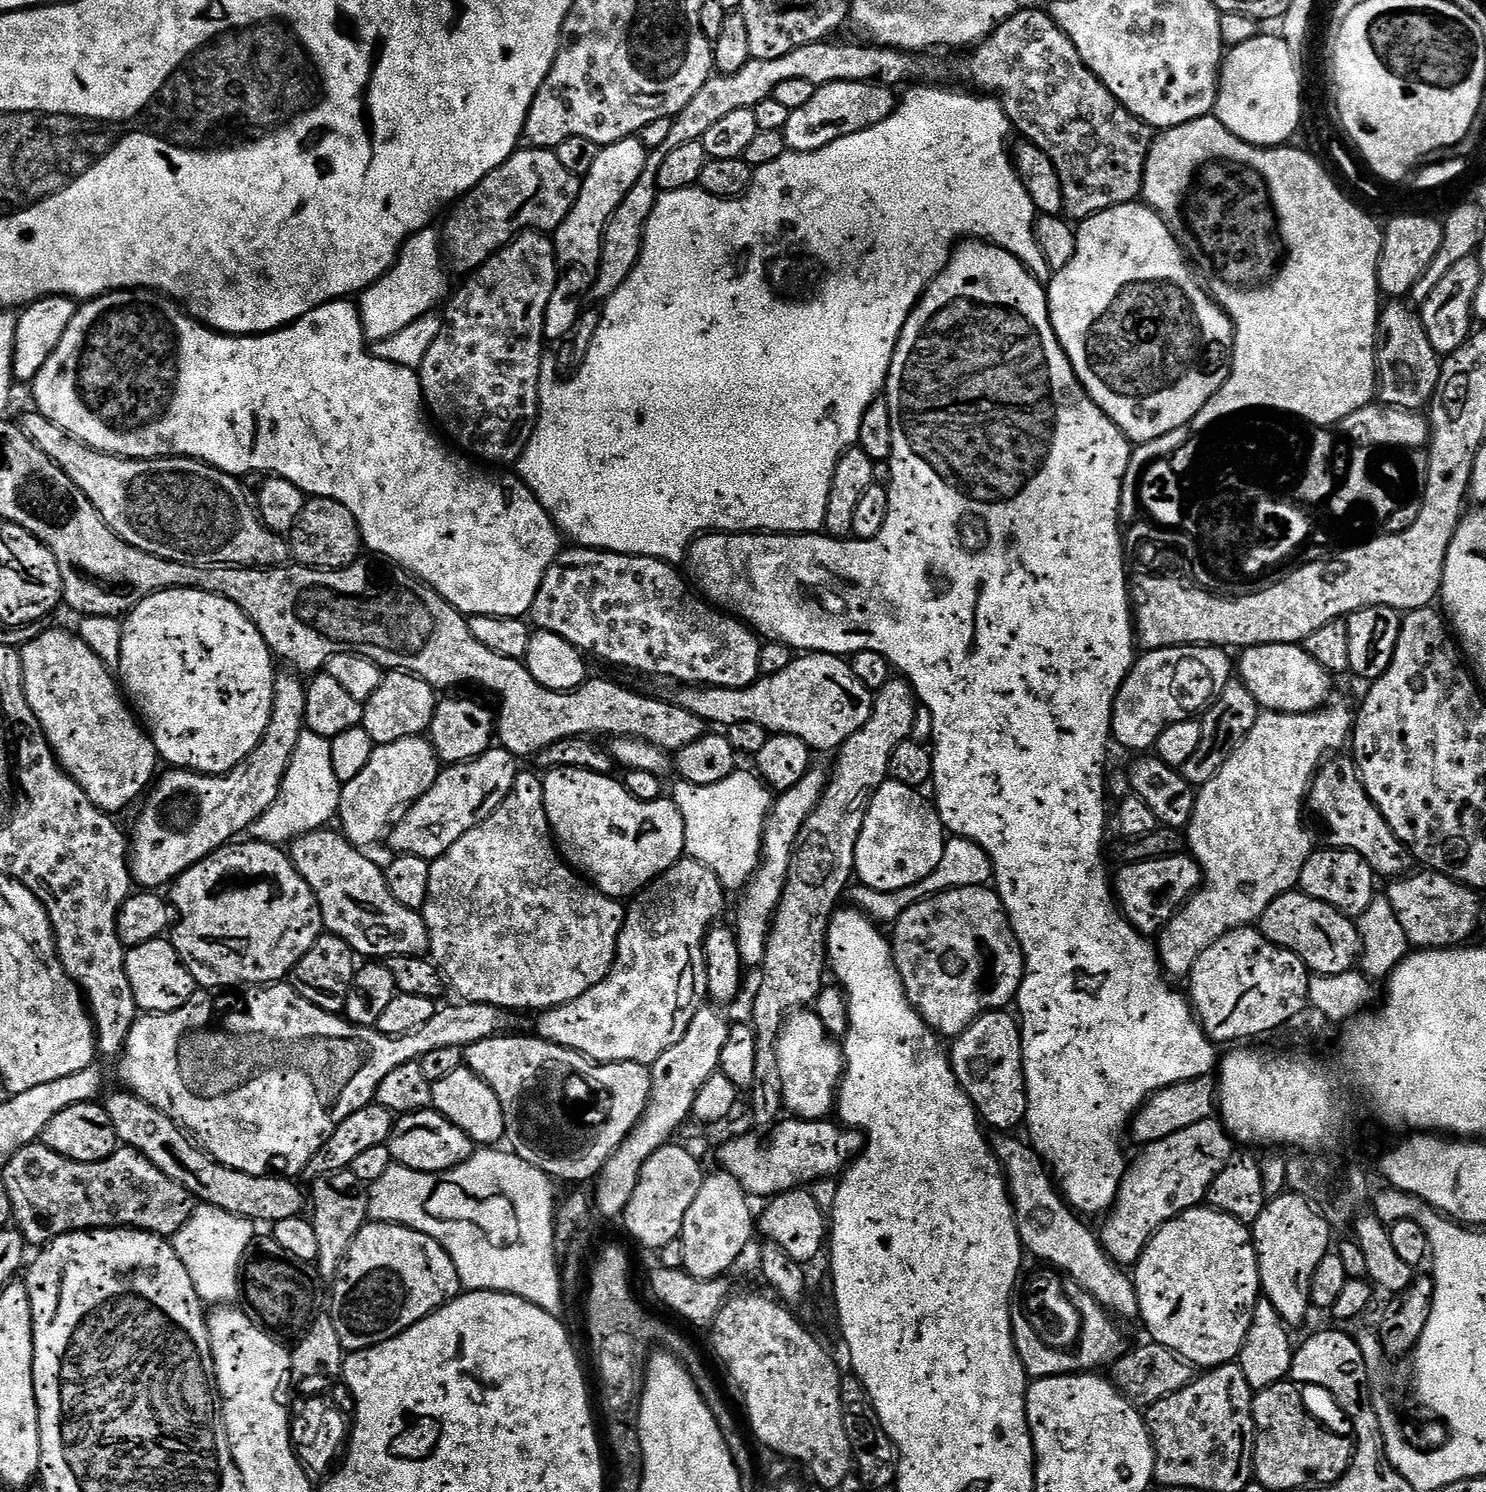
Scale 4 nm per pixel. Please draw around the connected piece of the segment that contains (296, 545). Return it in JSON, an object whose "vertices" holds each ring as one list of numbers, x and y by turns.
{"vertices":[[314,496,305,499,302,514,298,514,286,539,291,559,301,568,318,568,321,572,333,572,350,566,362,556,360,527,354,514,350,514,350,510,342,506,342,502,330,498]]}

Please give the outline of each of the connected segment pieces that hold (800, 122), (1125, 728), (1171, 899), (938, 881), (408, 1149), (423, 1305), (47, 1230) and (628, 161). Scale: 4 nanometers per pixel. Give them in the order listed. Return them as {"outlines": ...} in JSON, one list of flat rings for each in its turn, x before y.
{"outlines":[[[834,82,823,84,816,90,814,98,803,106,791,109,784,127,784,141,793,152,813,152,838,142,850,134,858,134,878,122,882,122,896,108,898,96,891,87,866,82]],[[1186,644,1179,648,1153,648,1151,650,1145,651,1143,655,1137,659,1136,663,1132,665,1130,674,1122,682,1122,686,1118,690,1116,695,1116,701,1112,707,1112,735,1111,739,1116,740,1124,748,1129,748,1130,751,1136,752,1132,754,1144,754,1149,750,1155,749,1156,740,1162,734,1162,730,1166,730,1168,724,1173,724,1174,722,1182,722,1183,720,1193,719,1197,714,1203,713,1207,709,1208,705,1216,699,1218,695,1226,685,1228,685,1229,680,1233,679,1234,676,1234,664,1228,661,1229,653,1222,648,1213,648,1207,644]],[[1173,854,1125,863,1124,869,1114,876,1114,896,1121,912,1137,930,1145,934,1159,933,1160,929,1187,904,1188,899,1200,891,1205,879,1198,861,1188,854]],[[948,838,944,841,944,857,922,882,915,886,906,886,897,892,876,892,873,888,857,887,855,903,873,920,881,925,891,925,905,910,914,906,920,900,927,900,930,896,937,896,939,892,949,892,955,888,983,888,990,880,990,865,988,855,974,842,959,838]],[[435,1110,411,1112,408,1116,399,1117,393,1123,387,1145,395,1163,419,1172,445,1172,456,1168,469,1160,474,1151,472,1139,462,1130,458,1130,454,1122]],[[375,1222,365,1224,363,1230,352,1239,350,1250,340,1263,340,1269,336,1271,336,1278,331,1288,330,1315,345,1353,366,1350,370,1346,378,1346,402,1334,449,1300,455,1300,462,1292,458,1270,454,1270,450,1254,446,1254,444,1247,434,1242,434,1238,413,1228,406,1228,402,1224]],[[43,1142,28,1144,10,1158,2,1170,2,1183,6,1186,6,1194,10,1194,15,1227,29,1245,47,1246,60,1236,93,1228,137,1228,140,1232,171,1238,186,1226,194,1207,194,1197,174,1182,174,1178,162,1174,150,1158,127,1146,117,1147,116,1152,105,1160,78,1162,50,1150]],[[636,138,605,144,601,147,594,166,590,166,590,170,582,178,576,205,554,233,556,262,563,271,559,273,550,306,546,306,545,341,560,340,563,336,571,337,576,325,580,323,582,309,585,307,584,296,586,300,600,265,600,243,606,222,630,190,630,186,638,182,638,174,644,172,648,154,649,149]]]}

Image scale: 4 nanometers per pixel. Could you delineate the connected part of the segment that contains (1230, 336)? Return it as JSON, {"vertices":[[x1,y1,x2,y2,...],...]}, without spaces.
{"vertices":[[1133,202,1130,204,1119,204,1110,210,1102,210,1098,214,1088,216,1086,219,1079,221,1078,227,1075,229,1076,243,1072,245,1072,257,1066,262,1066,266,1062,266,1062,270,1053,272,1051,280,1047,281,1046,291,1048,294,1048,313,1052,319,1052,325,1056,331,1058,342,1062,346,1062,350,1068,355,1068,361,1072,363,1073,370,1076,371,1076,376,1080,380,1080,385,1088,391,1090,397,1100,409,1107,414,1111,420,1123,430,1125,436,1133,445,1145,444,1154,438,1162,438,1162,434,1170,434,1170,430,1178,430,1179,428,1188,428,1191,425,1192,419,1198,414,1198,410,1202,410,1202,406,1206,406,1206,402,1210,402,1210,398,1224,384,1224,380,1228,376,1228,370,1232,363,1232,342,1234,339,1234,322,1228,316,1227,312,1208,295,1207,287,1202,283,1201,277,1194,271,1193,265,1190,263,1189,257,1184,255,1180,249,1180,243,1170,234,1170,230,1166,226,1166,222,1162,222,1160,215,1149,208,1143,202]]}

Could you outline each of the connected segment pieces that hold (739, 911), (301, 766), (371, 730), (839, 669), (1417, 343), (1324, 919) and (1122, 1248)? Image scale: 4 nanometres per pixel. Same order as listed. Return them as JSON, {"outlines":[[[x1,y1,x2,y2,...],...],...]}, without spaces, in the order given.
{"outlines":[[[813,766,808,769,802,782,798,782,798,786,790,786,790,790,781,792,775,797,768,820,764,824,764,845,760,851,760,864,756,867,752,879,744,885,742,889,744,897,736,908,734,931,738,938,738,950,742,954,745,965,760,966,763,962,769,929,779,906,779,900,782,898,783,887,786,886,793,851,801,837,804,823,818,806,829,779,827,771,824,773,819,766]],[[307,730,302,733,298,746,294,746,290,766,282,778,278,798,274,798,274,806,270,806,262,818,252,823,250,836,253,841,288,846,299,836,327,829,331,825,328,823,337,819,342,785,334,774,334,765,330,763,331,745,331,740,318,734]],[[392,670,385,675,384,681,378,686,378,690,374,690,374,694,370,694,370,698,363,701,364,722,362,727,366,730,366,734,370,734,370,738,377,745,398,742,402,738,410,738,411,736,424,736,432,727,437,703,437,689,429,686,422,677,413,676,411,672]],[[825,652,797,655,786,666,786,670,778,670,773,676,760,676,754,683,745,688,705,688,703,686,677,687,674,703,682,706,682,710,690,710,690,714,698,714,709,725,727,726,734,722,758,722,769,732,775,734,794,734,794,738,802,738,808,747,817,753,839,750,847,739,857,734,866,726,871,718,873,692,858,678,854,678,854,670,847,659,831,656]],[[1392,298,1381,307,1380,322,1376,325,1376,382,1378,385,1379,403,1388,404,1392,408,1405,408,1411,412,1420,412,1429,407,1433,396,1440,387,1440,370,1442,356,1430,346,1430,334,1426,334,1426,326,1420,321,1419,311,1411,303,1400,298]],[[1299,890,1274,898,1274,902,1270,902,1260,915,1258,931,1279,948,1298,954,1309,973,1317,976,1353,971,1360,959,1360,930,1353,917]],[[1213,1118,1198,1122,1186,1130,1178,1130,1178,1134,1170,1134,1170,1138,1162,1138,1153,1144,1143,1145,1141,1152,1144,1153,1133,1164,1131,1161,1125,1167,1116,1202,1103,1221,1104,1229,1099,1229,1098,1232,1098,1239,1104,1245,1108,1257,1121,1266,1135,1265,1143,1254,1145,1246,1162,1225,1207,1201,1208,1191,1214,1178,1218,1178,1220,1171,1228,1165,1234,1155,1234,1141,1228,1135,1223,1123]]]}

